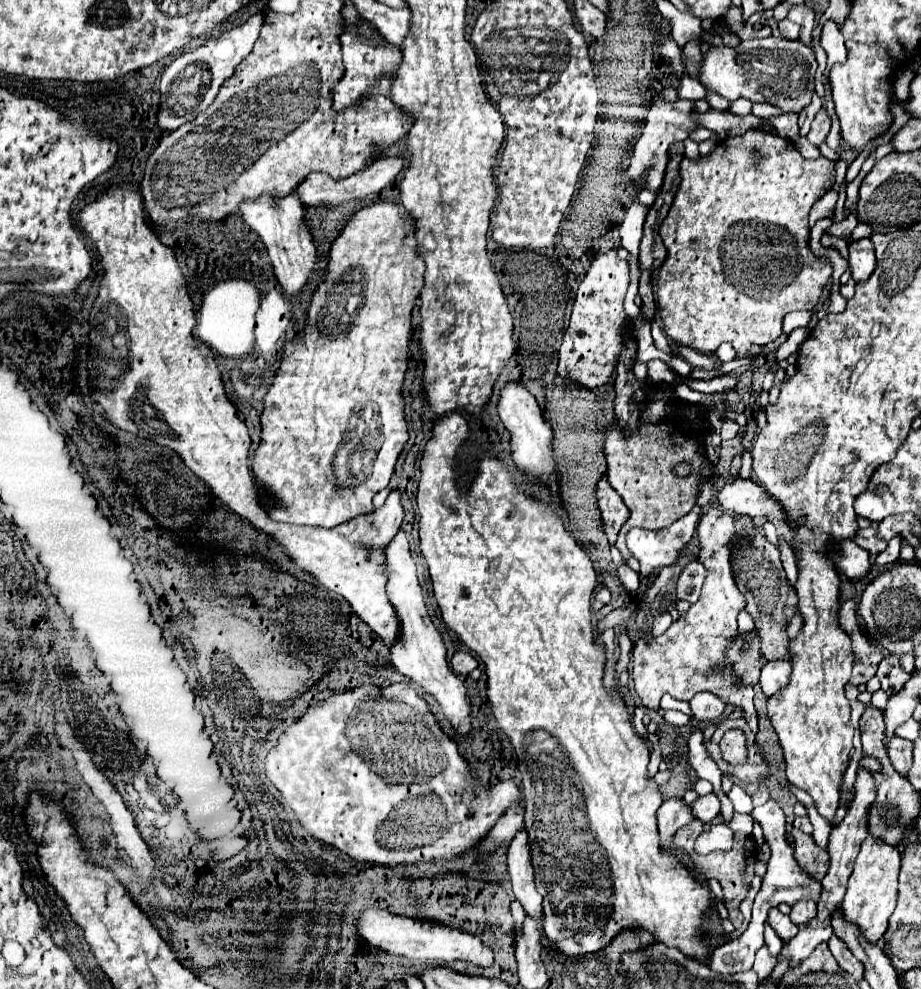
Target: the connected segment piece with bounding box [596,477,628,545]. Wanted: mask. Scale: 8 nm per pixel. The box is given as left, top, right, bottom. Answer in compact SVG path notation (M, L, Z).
M606 477L600 479L596 495L598 495L598 509L600 509L600 515L602 515L604 531L608 535L608 543L614 545L620 527L628 519L628 507L624 505L622 497L610 487L610 483L606 481Z

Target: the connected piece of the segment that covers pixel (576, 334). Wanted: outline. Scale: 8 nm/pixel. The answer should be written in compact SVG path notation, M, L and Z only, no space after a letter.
M610 249L608 253L598 255L598 261L592 261L586 277L578 287L570 325L558 351L558 375L564 379L574 379L590 389L602 387L616 371L618 353L622 351L622 333L628 321L624 311L624 295L628 289L630 269L628 263L616 255L616 251L618 249Z

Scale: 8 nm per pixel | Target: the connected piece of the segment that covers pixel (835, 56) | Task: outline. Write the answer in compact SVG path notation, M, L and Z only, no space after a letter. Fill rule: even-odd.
M826 21L822 27L822 35L820 35L820 45L828 55L828 67L826 67L826 75L830 71L830 67L834 63L842 63L846 61L846 47L844 47L844 37L838 31L838 25L834 21Z

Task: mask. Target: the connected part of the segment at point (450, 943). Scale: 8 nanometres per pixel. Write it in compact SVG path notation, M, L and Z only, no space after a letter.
M366 909L358 917L358 931L368 945L392 955L404 955L414 961L422 961L422 963L424 961L438 961L438 963L466 961L480 969L488 969L494 965L494 951L478 935L470 935L460 929L444 927L438 923L424 923L424 921L408 919L408 917L390 915L378 909Z

